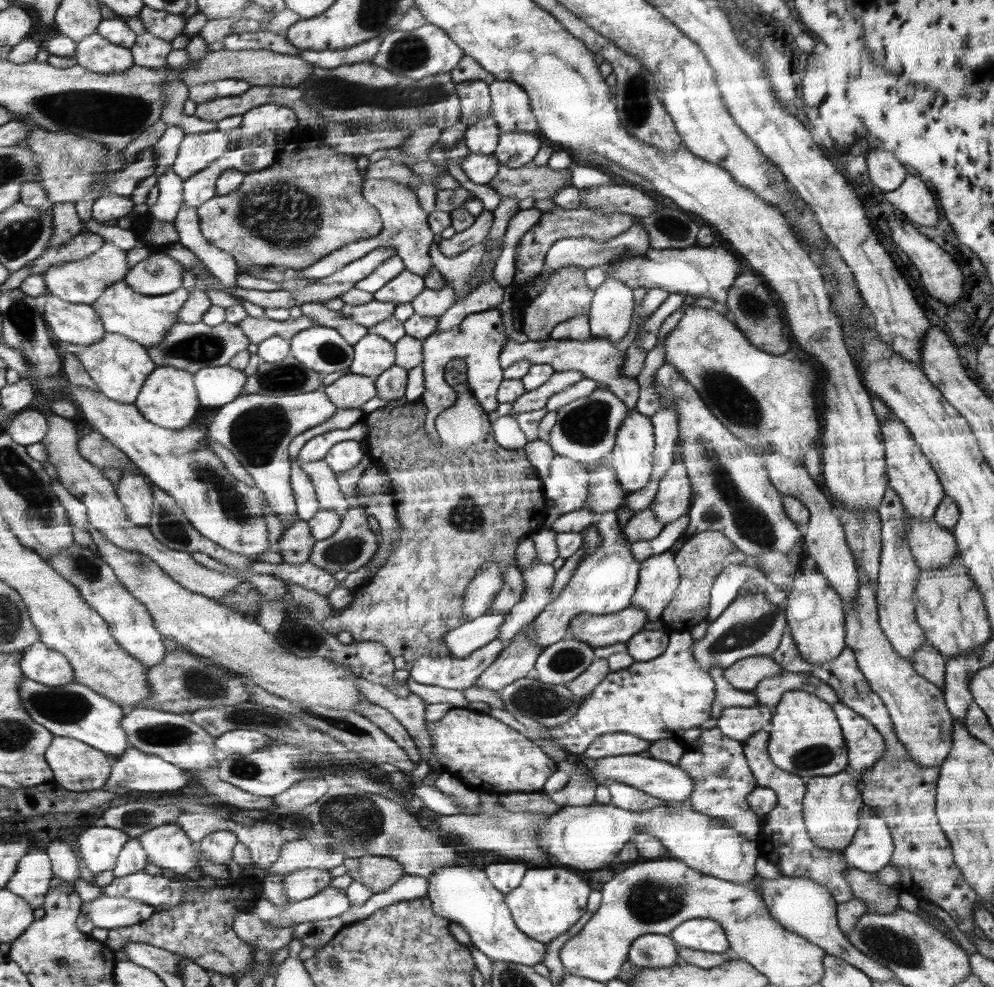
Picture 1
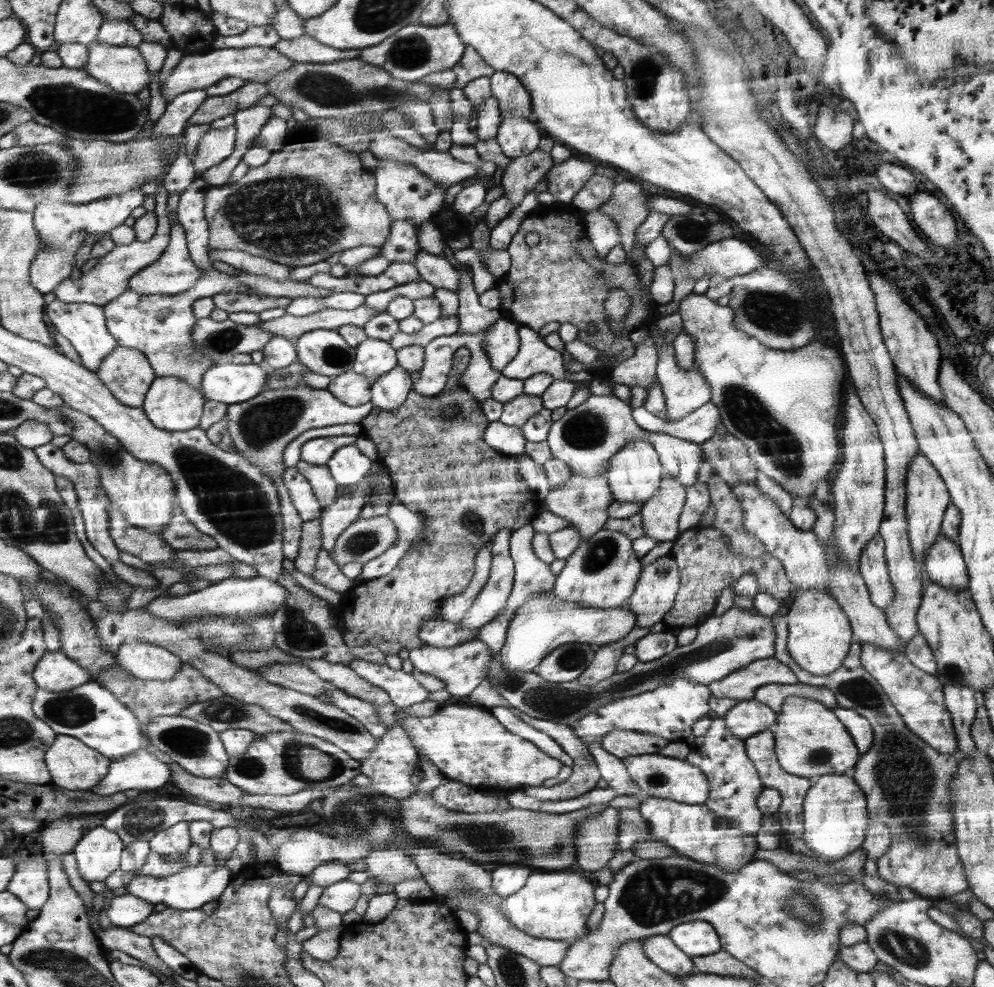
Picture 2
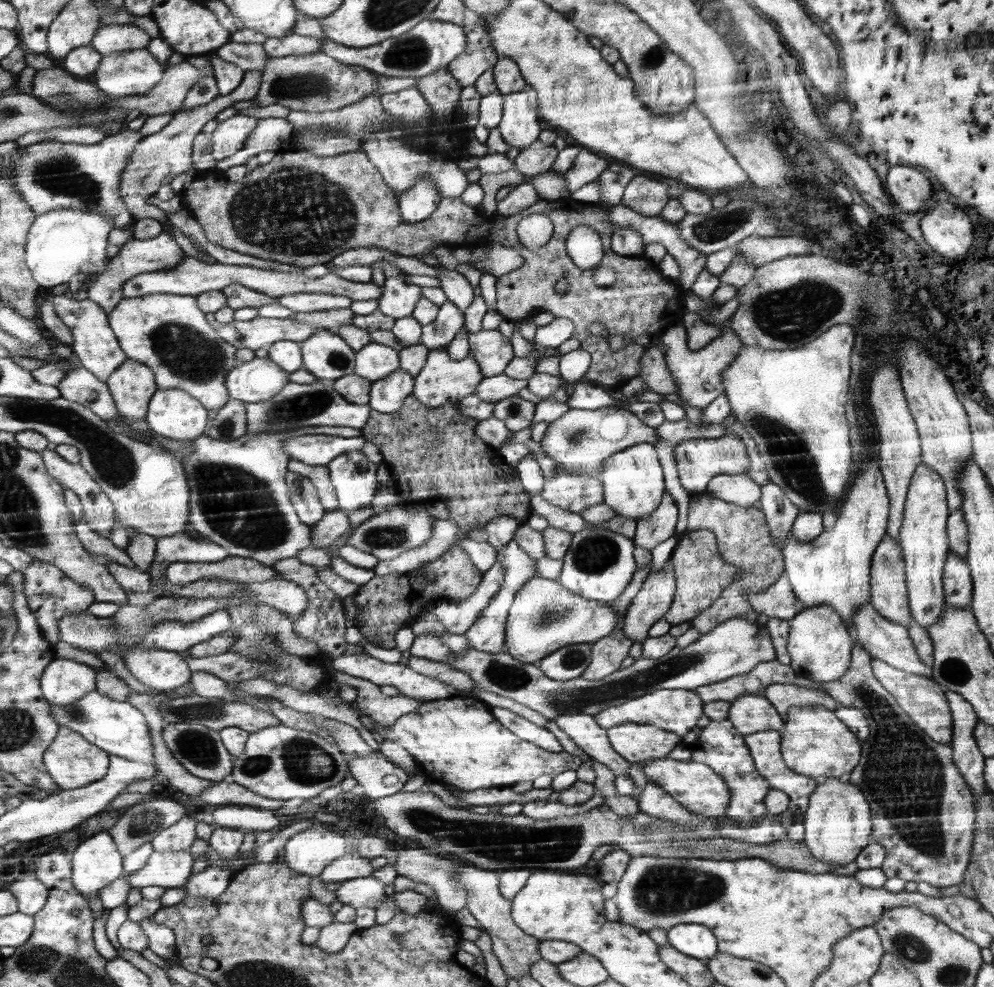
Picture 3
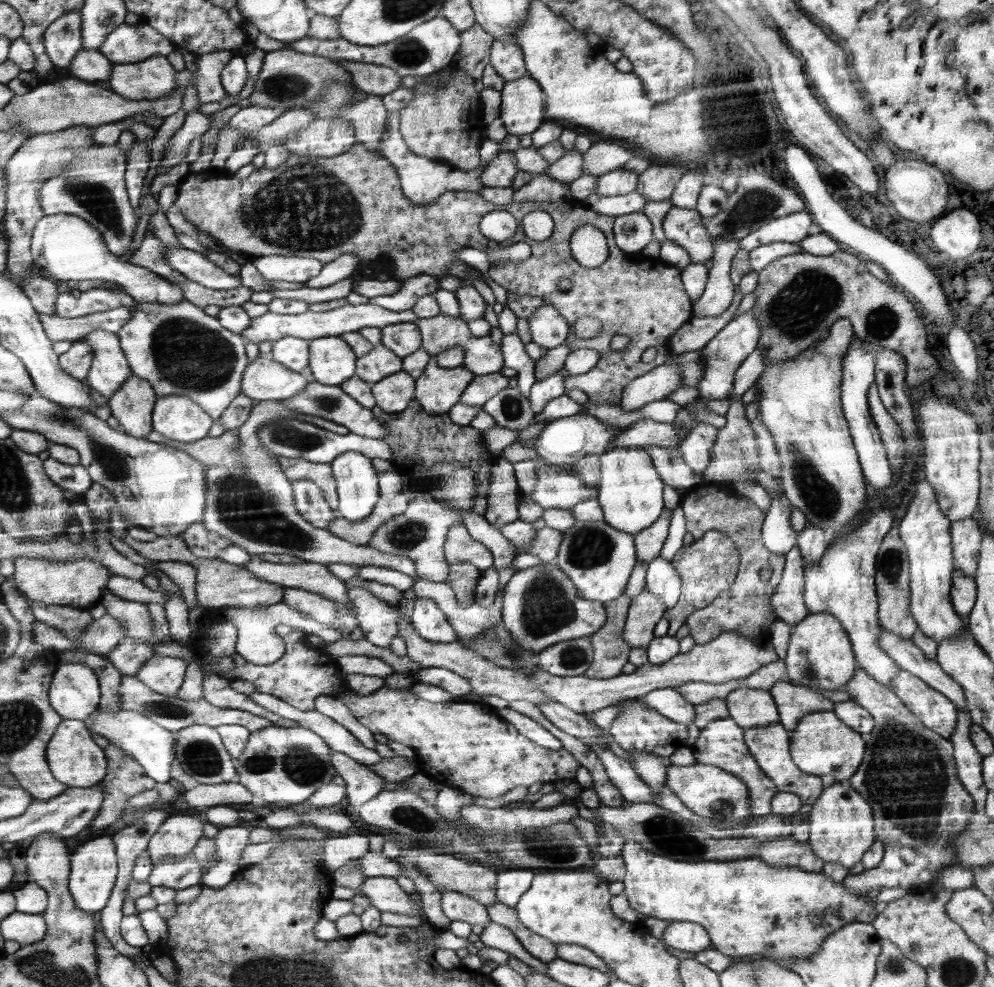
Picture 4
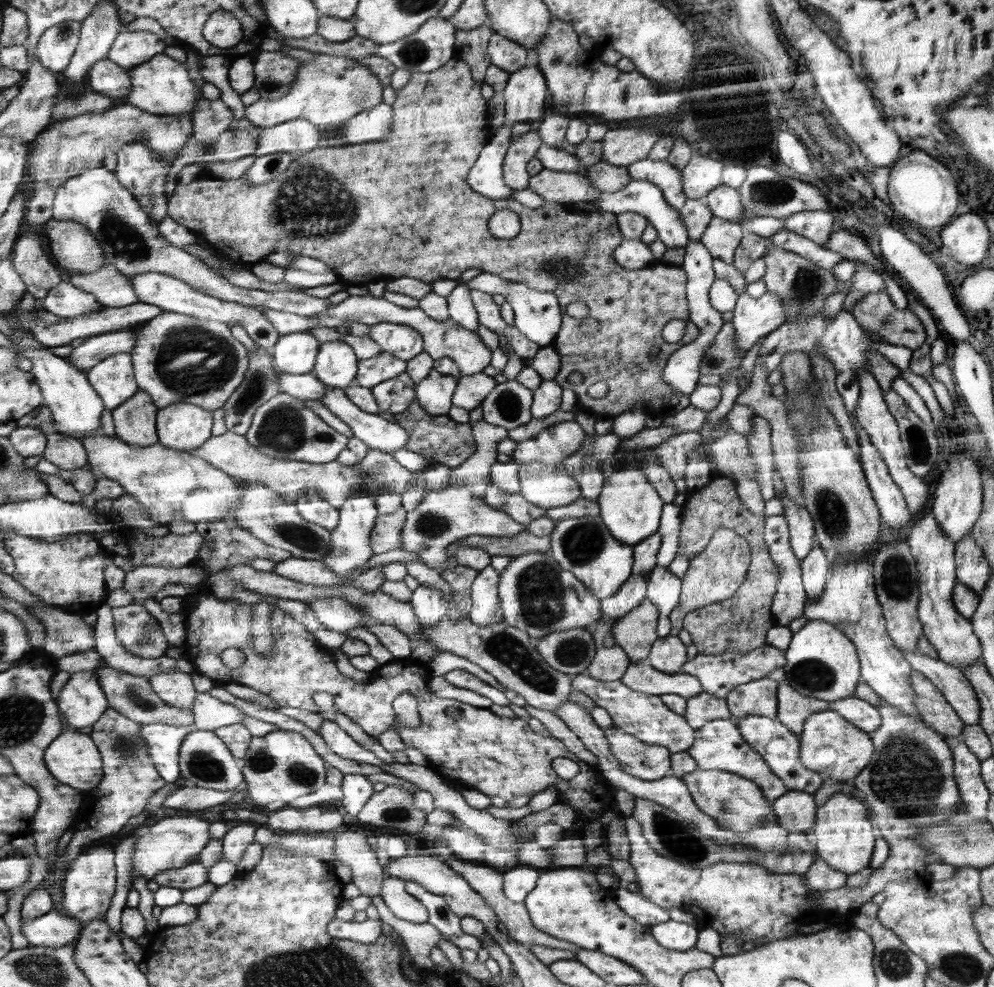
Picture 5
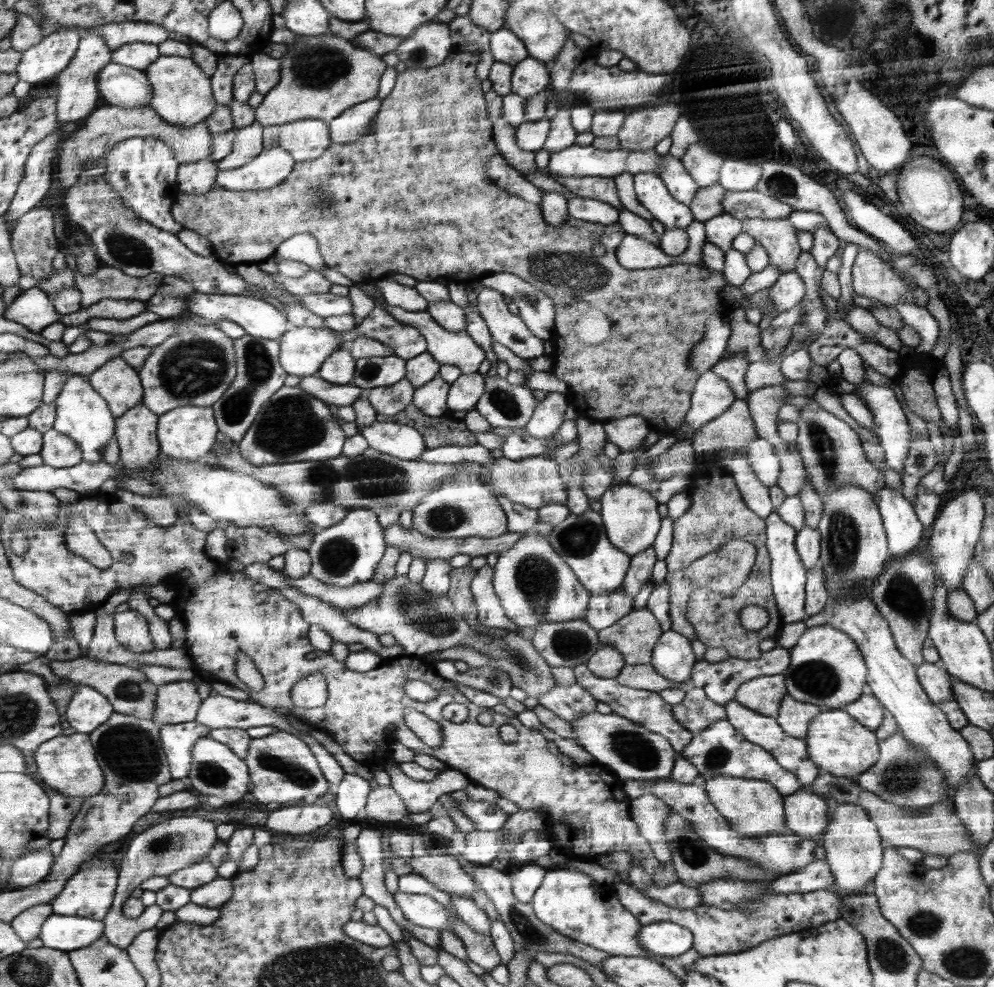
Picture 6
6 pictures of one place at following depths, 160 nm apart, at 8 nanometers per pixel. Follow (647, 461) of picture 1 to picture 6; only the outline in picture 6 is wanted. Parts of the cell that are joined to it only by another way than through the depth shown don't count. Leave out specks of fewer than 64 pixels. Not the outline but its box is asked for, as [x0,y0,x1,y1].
[600,481,660,557]

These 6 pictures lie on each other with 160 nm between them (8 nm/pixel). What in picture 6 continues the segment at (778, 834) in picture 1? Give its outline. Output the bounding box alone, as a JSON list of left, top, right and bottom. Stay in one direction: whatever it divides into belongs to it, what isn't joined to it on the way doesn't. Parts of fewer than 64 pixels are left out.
[723,700,822,789]

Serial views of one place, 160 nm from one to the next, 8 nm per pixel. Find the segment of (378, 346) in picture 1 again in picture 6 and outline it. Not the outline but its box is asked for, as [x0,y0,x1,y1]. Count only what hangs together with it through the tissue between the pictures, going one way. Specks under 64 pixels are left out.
[349,354,408,391]

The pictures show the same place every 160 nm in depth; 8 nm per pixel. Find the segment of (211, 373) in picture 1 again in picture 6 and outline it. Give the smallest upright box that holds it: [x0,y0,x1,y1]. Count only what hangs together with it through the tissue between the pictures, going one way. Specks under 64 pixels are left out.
[298,375,366,407]

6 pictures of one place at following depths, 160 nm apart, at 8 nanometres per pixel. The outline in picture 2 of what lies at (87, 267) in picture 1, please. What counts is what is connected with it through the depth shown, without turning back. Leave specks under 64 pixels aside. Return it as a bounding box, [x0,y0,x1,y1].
[56,218,171,306]

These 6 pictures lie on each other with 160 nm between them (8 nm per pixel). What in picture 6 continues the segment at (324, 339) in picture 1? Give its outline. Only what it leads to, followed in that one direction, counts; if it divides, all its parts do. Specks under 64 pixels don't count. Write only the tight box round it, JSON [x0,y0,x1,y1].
[318,346,357,385]

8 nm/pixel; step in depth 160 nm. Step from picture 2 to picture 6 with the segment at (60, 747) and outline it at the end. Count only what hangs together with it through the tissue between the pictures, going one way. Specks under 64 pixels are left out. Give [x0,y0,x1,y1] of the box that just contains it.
[34,732,107,800]

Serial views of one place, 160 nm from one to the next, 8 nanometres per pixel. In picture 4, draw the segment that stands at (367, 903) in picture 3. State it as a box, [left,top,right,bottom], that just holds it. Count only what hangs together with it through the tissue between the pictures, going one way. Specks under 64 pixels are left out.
[355,877,422,916]

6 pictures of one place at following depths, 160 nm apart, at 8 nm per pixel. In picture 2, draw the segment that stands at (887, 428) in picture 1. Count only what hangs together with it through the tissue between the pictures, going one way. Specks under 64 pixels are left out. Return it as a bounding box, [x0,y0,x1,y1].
[905,453,952,577]

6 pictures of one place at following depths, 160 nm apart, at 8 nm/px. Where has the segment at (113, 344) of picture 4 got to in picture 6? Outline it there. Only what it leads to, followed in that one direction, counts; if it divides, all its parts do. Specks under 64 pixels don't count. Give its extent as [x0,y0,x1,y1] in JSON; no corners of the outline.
[90,356,144,418]

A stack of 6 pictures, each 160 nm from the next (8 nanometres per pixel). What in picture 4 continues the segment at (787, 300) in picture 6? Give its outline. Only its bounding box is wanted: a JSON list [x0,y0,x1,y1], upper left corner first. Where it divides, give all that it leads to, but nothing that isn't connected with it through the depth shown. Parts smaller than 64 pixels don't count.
[678,309,759,475]

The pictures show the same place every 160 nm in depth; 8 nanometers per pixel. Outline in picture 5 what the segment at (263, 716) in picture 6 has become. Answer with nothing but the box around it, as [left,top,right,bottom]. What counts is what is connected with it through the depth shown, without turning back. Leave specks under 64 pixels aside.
[191,692,247,731]

